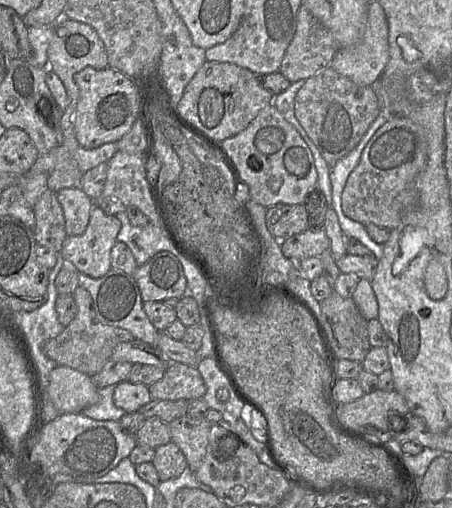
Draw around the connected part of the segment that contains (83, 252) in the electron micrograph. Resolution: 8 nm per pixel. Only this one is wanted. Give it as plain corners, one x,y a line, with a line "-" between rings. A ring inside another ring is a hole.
95,202
86,230
77,236
68,236
59,252
66,264
93,279
103,277
111,268
110,253
118,242
121,222
107,215

